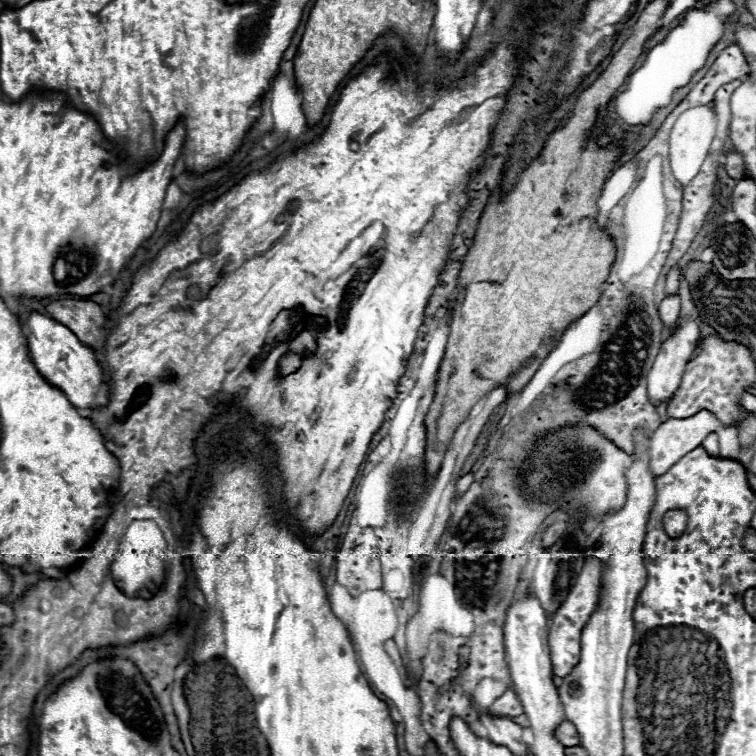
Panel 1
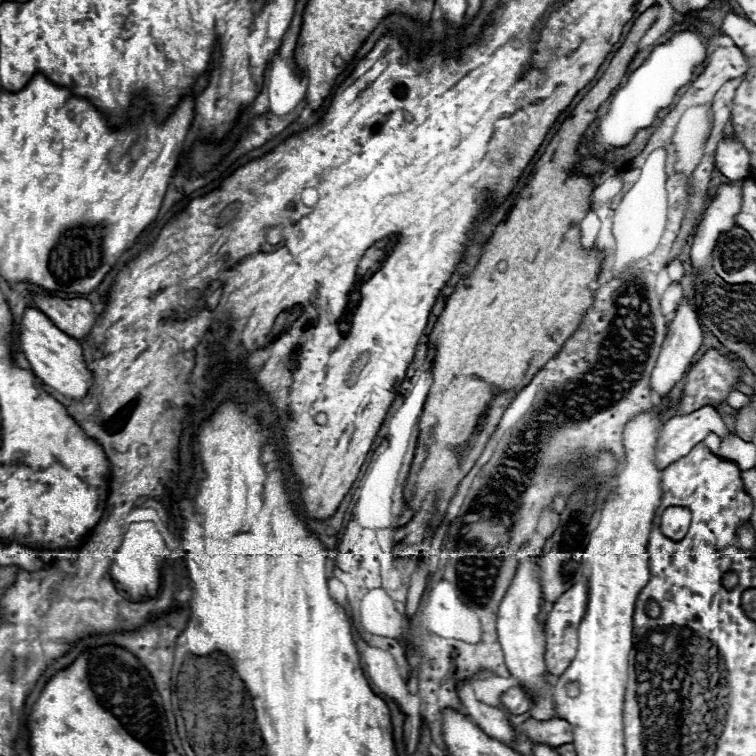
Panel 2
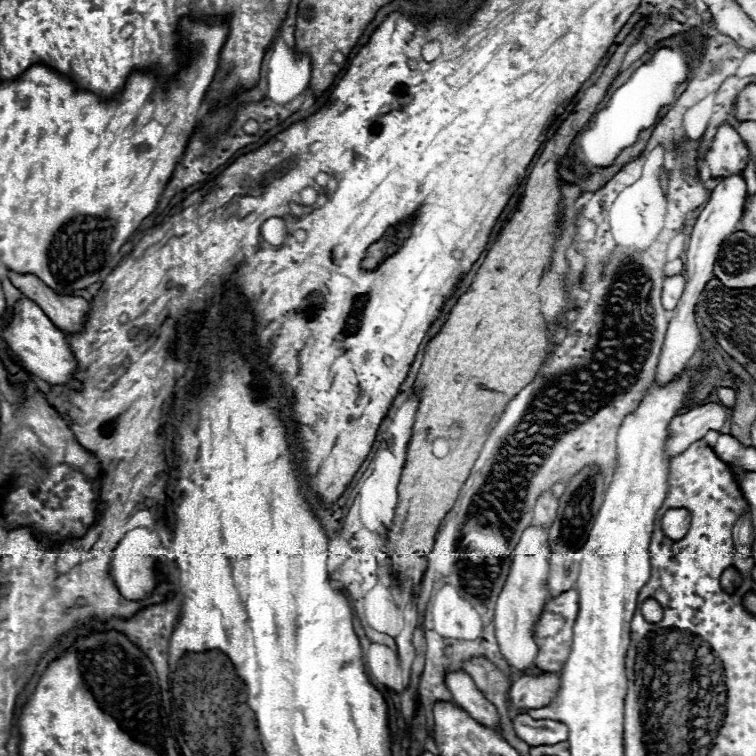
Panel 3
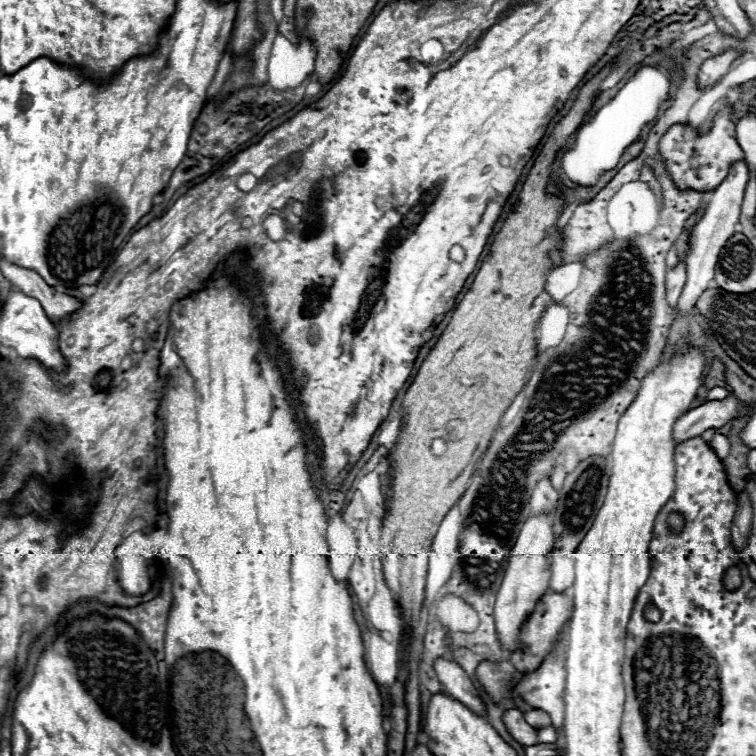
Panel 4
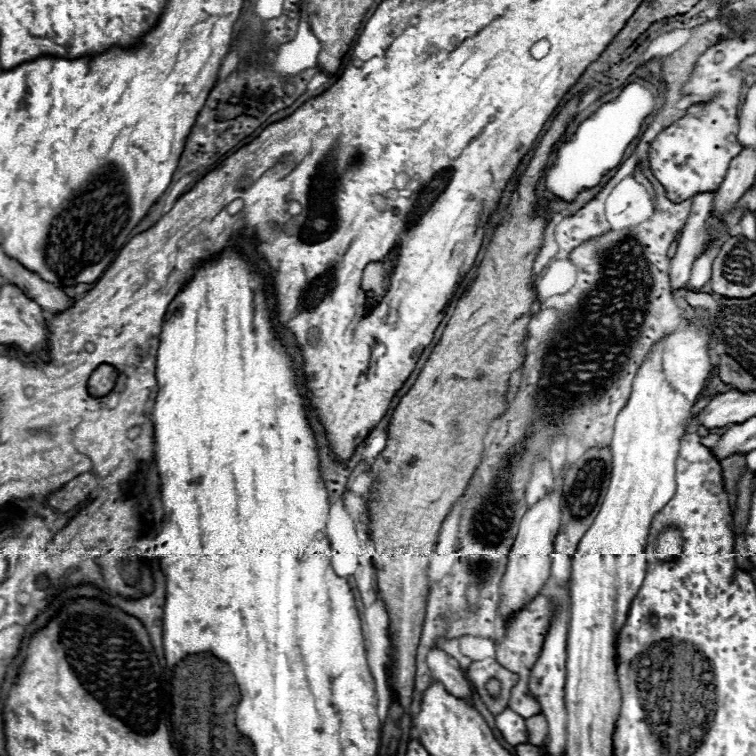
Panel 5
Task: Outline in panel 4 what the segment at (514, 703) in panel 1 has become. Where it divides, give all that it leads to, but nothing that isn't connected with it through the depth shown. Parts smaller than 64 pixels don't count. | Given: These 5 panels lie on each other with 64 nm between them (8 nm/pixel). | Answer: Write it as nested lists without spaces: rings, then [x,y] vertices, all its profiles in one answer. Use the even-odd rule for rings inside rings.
[[[566,634],[562,636],[554,654],[542,662],[538,670],[526,674],[518,680],[516,692],[532,708],[540,708],[550,714],[550,720],[556,728],[562,728],[564,720],[564,678],[566,678]]]

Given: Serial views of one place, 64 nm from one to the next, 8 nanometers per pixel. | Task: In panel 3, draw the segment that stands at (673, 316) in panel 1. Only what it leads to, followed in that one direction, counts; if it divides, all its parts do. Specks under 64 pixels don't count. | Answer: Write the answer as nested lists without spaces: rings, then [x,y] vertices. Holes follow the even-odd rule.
[[[678,274],[678,276],[672,276],[664,282],[664,290],[662,290],[662,302],[664,302],[664,308],[666,310],[674,310],[680,296],[684,292],[684,276]]]

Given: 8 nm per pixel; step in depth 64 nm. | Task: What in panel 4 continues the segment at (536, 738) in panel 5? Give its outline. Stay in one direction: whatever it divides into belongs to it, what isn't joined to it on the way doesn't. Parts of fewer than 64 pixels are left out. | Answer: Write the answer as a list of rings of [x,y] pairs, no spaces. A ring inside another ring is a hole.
[[[530,710],[530,712],[524,712],[524,718],[526,718],[526,722],[528,722],[530,726],[536,726],[536,728],[546,726],[548,720],[550,720],[550,716],[548,716],[544,710]]]

